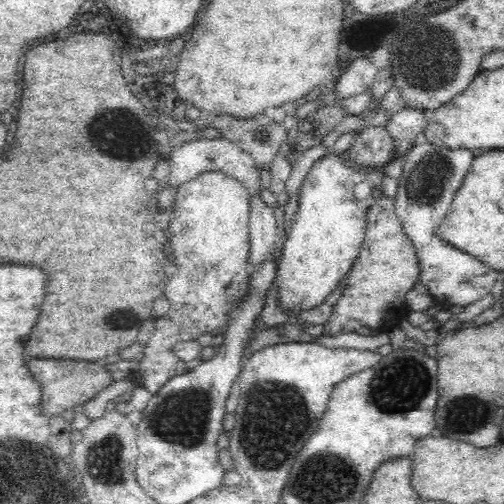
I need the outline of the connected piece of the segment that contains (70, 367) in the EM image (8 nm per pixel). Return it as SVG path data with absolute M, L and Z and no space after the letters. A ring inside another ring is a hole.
M36 358L36 360L28 360L26 364L34 380L40 382L42 402L39 406L48 416L60 416L64 410L71 409L78 404L85 404L104 388L114 383L111 372L102 362L72 358L66 358L66 360L46 360L46 358L38 360Z

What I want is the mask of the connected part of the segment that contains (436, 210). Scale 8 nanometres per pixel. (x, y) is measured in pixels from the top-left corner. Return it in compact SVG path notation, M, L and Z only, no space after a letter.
M421 137L407 152L403 172L399 176L395 213L404 234L413 242L421 269L420 284L432 294L438 306L466 306L488 296L501 273L485 266L474 256L453 248L442 240L437 231L476 154L467 148L434 146Z

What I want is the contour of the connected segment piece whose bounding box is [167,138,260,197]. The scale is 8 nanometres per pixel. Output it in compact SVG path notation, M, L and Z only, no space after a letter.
M200 138L189 140L172 148L169 156L168 186L178 187L182 182L188 182L202 172L219 170L225 176L231 176L247 188L249 197L259 192L260 175L256 170L255 160L246 154L236 143L222 138Z

